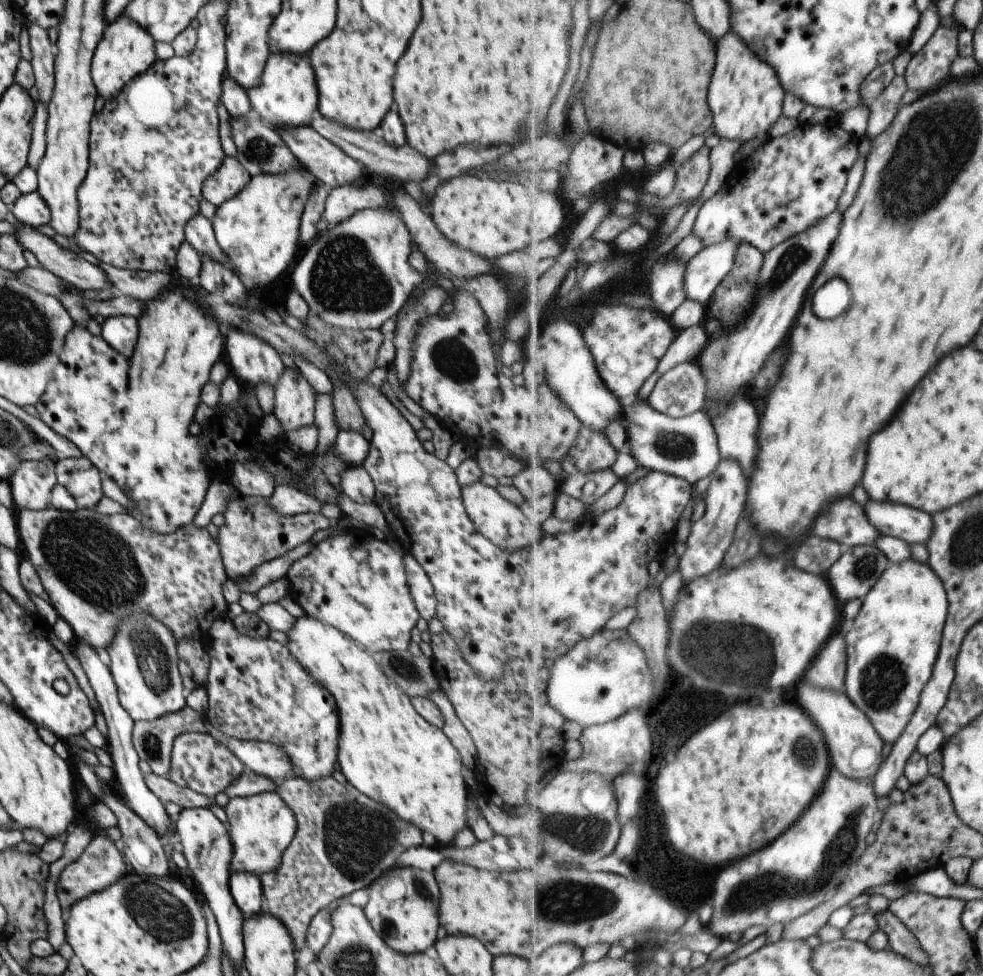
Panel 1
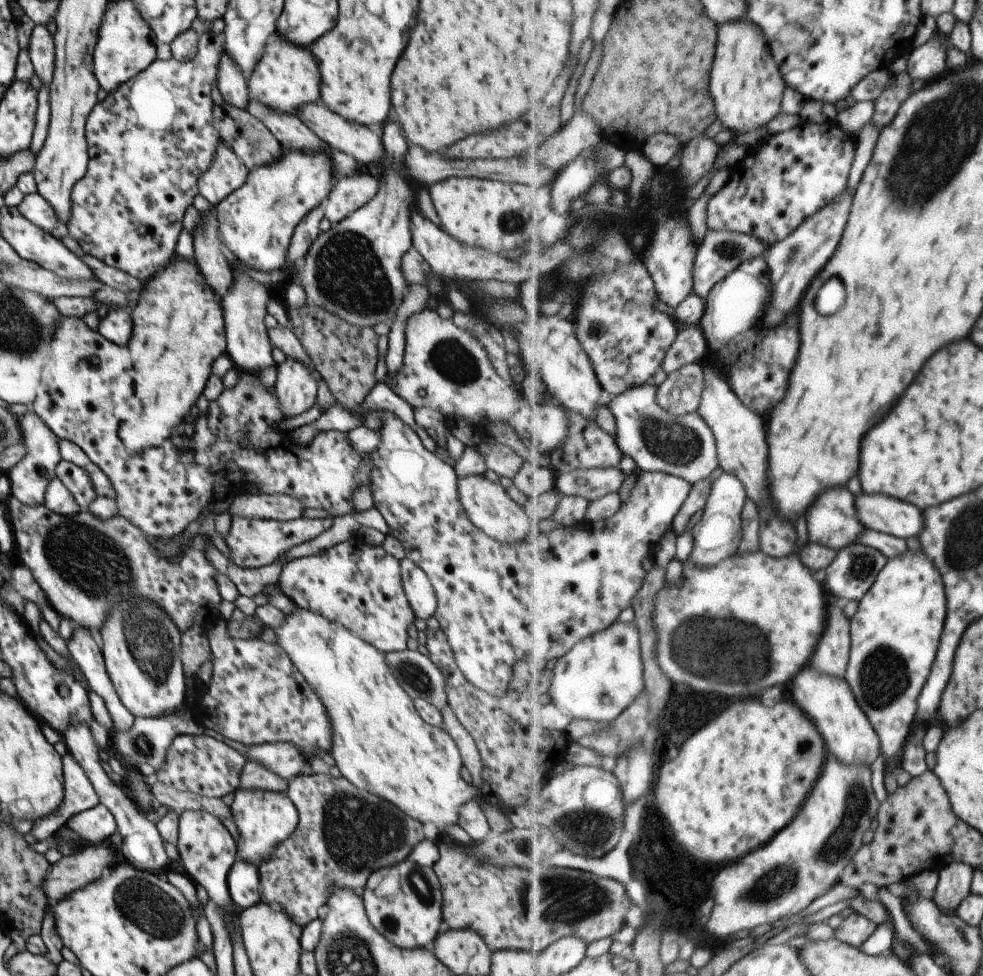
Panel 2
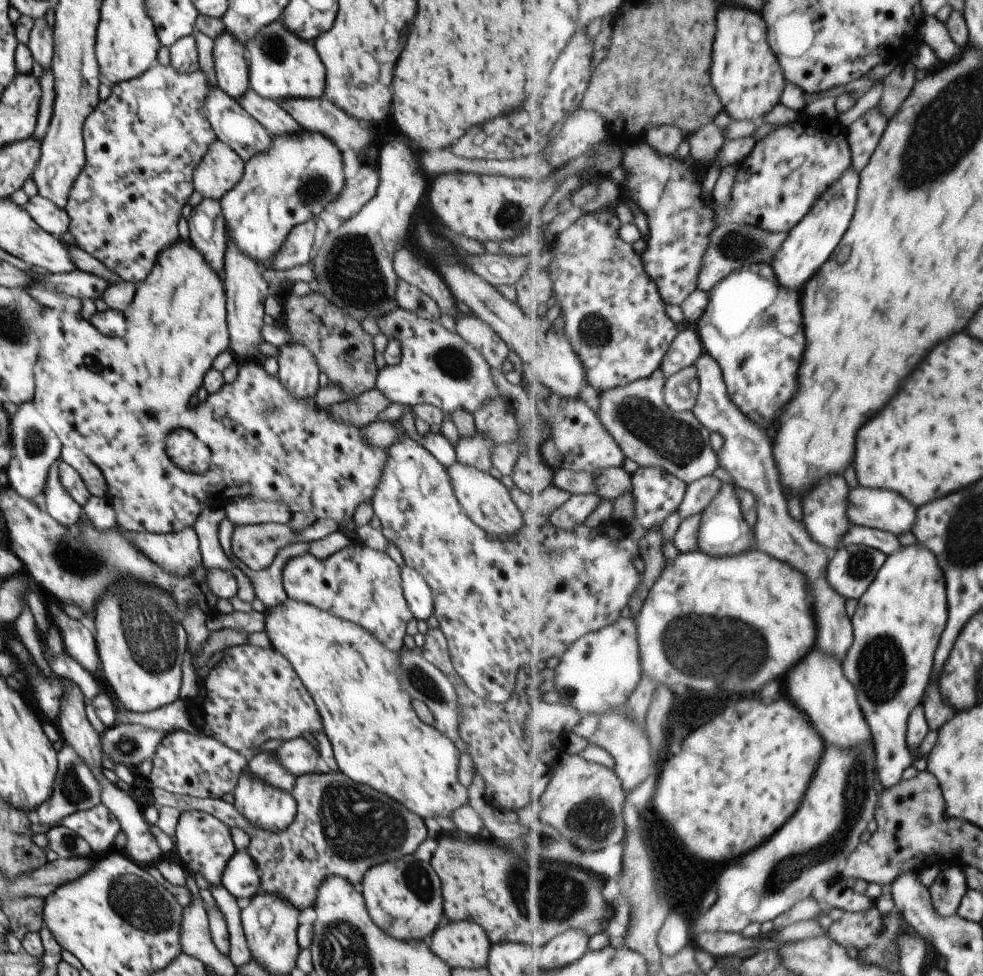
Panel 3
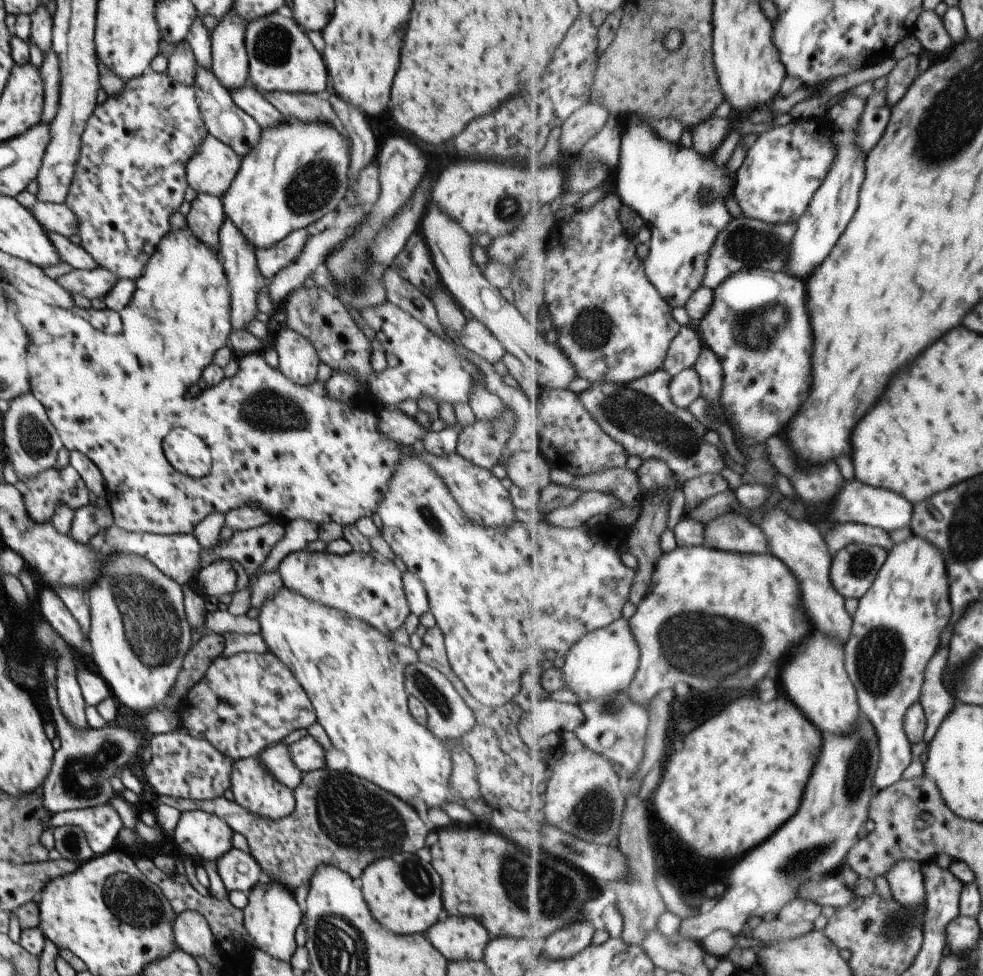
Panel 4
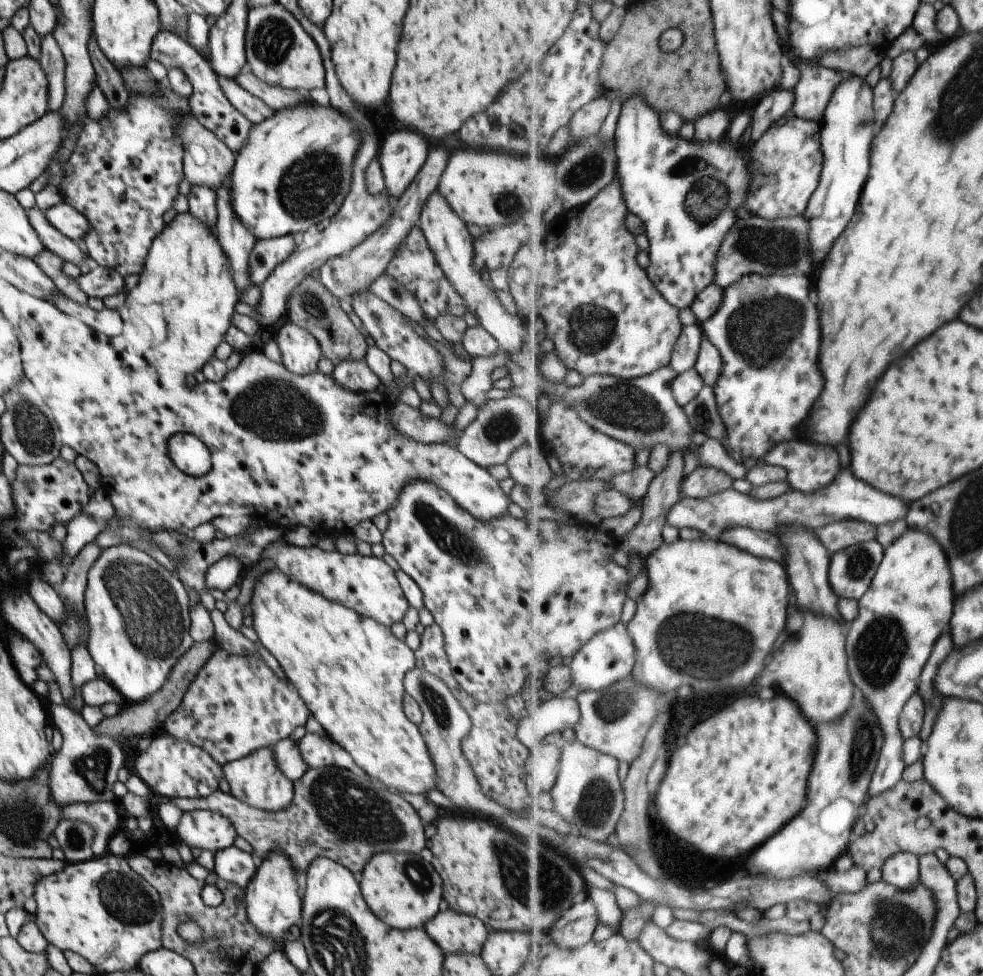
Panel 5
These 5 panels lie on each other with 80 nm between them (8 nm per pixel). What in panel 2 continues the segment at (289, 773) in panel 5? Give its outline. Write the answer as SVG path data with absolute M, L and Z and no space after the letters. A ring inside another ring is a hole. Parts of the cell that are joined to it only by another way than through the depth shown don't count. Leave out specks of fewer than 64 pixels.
M247 761L241 769L237 789L288 793L289 788L288 782L278 774L268 771L257 762Z

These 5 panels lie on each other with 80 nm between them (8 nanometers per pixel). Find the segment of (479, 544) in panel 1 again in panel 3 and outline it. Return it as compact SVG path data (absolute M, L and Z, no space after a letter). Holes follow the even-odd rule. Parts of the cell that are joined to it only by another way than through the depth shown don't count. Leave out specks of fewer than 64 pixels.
M405 432L396 443L389 445L385 450L387 455L386 463L384 464L381 478L377 481L372 499L370 500L372 513L377 516L381 525L381 534L383 534L387 542L391 542L399 550L404 564L415 570L415 572L418 572L425 581L425 584L430 588L432 601L434 602L432 615L438 622L438 629L445 637L453 670L461 677L461 680L463 680L467 688L475 696L495 704L504 703L510 698L516 686L521 682L523 669L540 668L545 664L557 662L571 648L571 645L575 644L580 638L583 638L586 634L608 627L622 618L621 612L623 612L623 608L630 604L636 588L640 586L642 572L639 572L633 566L633 558L640 556L640 540L647 534L649 529L661 526L663 520L681 506L681 502L683 502L683 498L685 498L687 492L687 483L677 478L673 473L667 472L661 467L640 466L639 470L632 474L634 484L632 494L635 502L636 516L630 521L631 523L627 523L626 525L618 524L616 535L610 538L609 544L606 538L603 538L599 534L598 528L590 528L585 524L581 524L581 526L577 526L573 530L553 528L551 524L545 527L528 527L524 524L519 531L505 538L503 536L492 536L491 533L482 531L467 518L467 515L462 511L461 505L458 504L453 494L445 467L429 454L429 452L415 443Z

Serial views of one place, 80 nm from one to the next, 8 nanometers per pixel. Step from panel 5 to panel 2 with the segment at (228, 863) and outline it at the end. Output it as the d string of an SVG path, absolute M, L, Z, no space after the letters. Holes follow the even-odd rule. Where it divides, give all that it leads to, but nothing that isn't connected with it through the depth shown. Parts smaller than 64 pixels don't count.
M236 858L227 871L226 885L230 900L241 910L260 900L260 880L253 863Z

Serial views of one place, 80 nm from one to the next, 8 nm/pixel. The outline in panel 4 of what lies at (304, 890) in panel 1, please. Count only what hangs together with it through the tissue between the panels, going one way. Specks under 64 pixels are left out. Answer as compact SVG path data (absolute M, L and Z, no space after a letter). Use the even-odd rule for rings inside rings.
M326 767L302 773L292 793L293 812L273 820L253 814L223 795L201 800L158 795L158 799L180 813L202 810L218 816L233 833L239 832L245 837L249 854L261 867L262 880L279 881L293 894L299 884L308 888L316 866L333 865L353 879L379 857L415 852L423 846L427 828L419 822L415 810L393 794L387 794L353 774L343 774Z

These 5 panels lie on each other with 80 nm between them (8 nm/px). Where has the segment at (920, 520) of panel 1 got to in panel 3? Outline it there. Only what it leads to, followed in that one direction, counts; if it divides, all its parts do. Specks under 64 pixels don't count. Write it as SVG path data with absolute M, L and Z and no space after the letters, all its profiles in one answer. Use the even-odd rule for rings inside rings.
M857 486L857 488L853 488L851 494L849 494L847 516L849 516L849 520L856 525L881 529L898 535L912 530L918 519L918 511L916 505L911 506L911 504L907 502L907 498L901 496L901 494L897 494L897 492L871 490L871 488Z

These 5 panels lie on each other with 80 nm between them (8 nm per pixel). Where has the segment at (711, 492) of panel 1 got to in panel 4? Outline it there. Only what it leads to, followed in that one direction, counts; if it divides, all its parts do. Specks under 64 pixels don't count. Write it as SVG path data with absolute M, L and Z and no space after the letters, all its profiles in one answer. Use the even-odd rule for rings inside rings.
M728 513L705 524L708 547L721 548L727 552L755 552L769 554L769 540L759 526L753 526L740 513Z

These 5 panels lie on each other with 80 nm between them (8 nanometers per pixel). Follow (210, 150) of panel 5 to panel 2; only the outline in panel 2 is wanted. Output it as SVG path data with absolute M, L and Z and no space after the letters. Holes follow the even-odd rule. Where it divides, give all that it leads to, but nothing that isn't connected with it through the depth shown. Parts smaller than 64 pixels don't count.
M220 140L216 144L211 164L197 177L198 193L215 206L245 182L247 173L246 166Z

